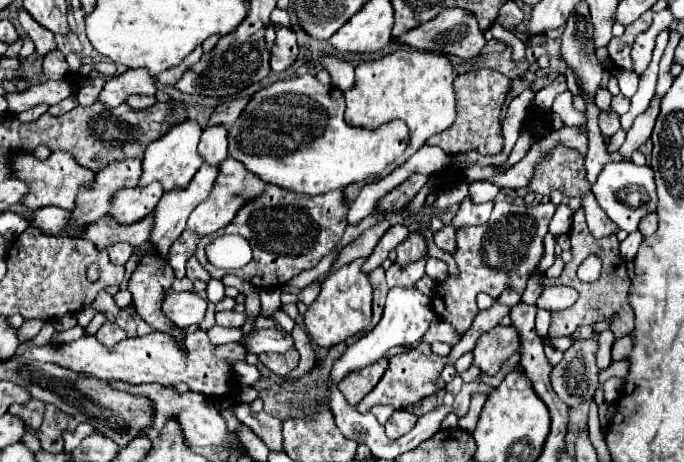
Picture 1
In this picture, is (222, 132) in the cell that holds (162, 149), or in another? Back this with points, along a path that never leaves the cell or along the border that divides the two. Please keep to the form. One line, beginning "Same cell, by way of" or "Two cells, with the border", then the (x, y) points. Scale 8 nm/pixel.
Two cells, with the border (203, 129), (199, 144), (199, 152), (200, 155), (203, 155), (205, 162)

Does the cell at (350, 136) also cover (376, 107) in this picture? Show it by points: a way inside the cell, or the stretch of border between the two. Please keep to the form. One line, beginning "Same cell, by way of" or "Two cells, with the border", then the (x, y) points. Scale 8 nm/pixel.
Two cells, with the border (344, 92), (346, 102), (345, 118), (352, 125), (376, 128), (381, 124), (398, 118), (403, 119), (410, 129)

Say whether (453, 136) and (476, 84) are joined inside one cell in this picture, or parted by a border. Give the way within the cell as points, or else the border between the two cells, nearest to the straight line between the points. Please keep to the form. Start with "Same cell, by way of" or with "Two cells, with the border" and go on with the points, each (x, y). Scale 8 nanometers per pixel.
Same cell, by way of (464, 109)

